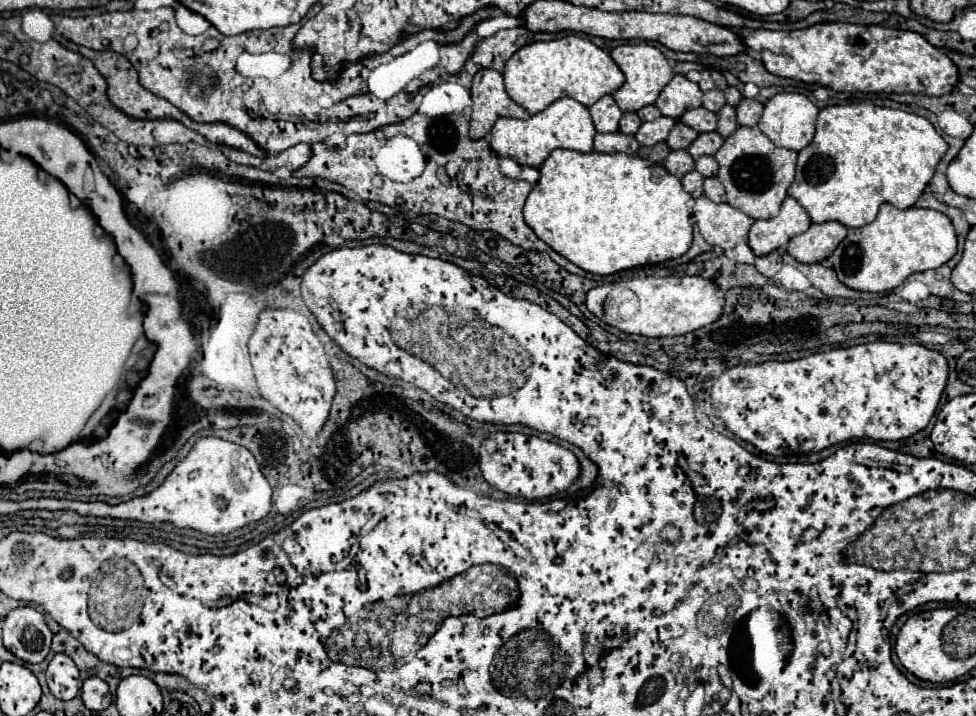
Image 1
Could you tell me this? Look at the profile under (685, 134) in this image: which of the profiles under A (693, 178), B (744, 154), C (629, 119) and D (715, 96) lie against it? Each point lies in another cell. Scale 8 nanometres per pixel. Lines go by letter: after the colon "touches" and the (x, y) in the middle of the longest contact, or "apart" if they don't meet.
A: apart
B: apart
C: apart
D: apart

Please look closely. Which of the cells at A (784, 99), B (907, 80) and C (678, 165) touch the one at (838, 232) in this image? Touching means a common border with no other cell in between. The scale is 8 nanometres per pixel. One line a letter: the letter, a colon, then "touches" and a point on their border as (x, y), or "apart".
A: apart
B: apart
C: apart

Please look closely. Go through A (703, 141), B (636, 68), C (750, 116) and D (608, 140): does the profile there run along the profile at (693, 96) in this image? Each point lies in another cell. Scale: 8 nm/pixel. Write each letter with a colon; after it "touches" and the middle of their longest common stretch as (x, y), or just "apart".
A: apart
B: touches (663, 88)
C: apart
D: apart

